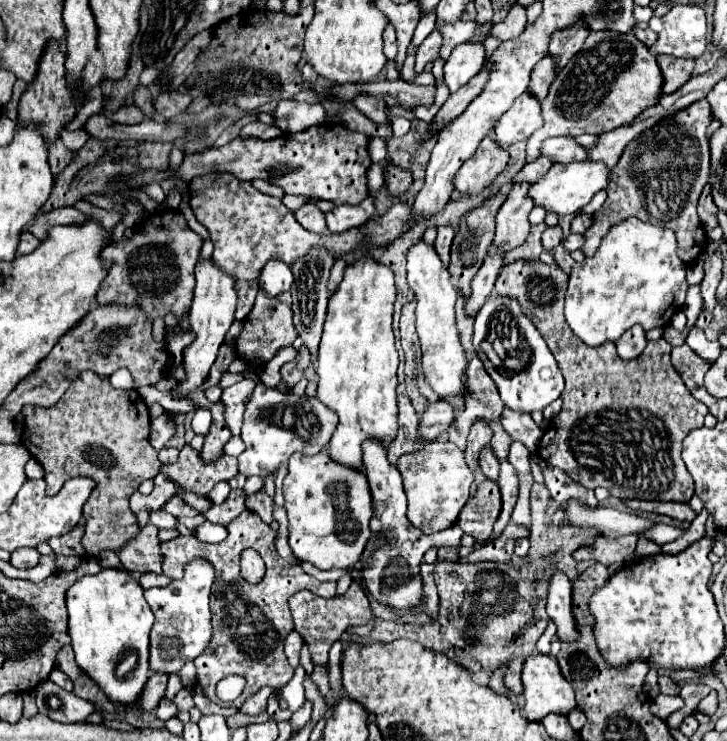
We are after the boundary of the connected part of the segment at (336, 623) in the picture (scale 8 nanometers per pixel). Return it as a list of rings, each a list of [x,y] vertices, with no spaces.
[[[352,582],[348,592],[344,596],[334,596],[334,598],[320,598],[308,590],[302,590],[290,598],[290,608],[296,624],[296,632],[302,636],[306,646],[310,648],[310,658],[314,666],[326,666],[328,664],[328,650],[330,646],[340,638],[340,634],[348,626],[360,626],[366,624],[372,618],[372,608],[358,586],[358,582]]]

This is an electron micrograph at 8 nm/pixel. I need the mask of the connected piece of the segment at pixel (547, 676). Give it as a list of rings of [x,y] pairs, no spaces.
[[[530,656],[524,664],[522,682],[524,682],[524,714],[530,722],[542,722],[542,718],[548,716],[550,712],[568,716],[568,712],[576,708],[574,690],[562,676],[558,662],[552,656]]]

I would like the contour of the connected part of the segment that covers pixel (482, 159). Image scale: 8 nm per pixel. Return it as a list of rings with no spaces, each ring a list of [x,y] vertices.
[[[490,136],[482,140],[478,150],[454,176],[454,188],[460,194],[472,196],[482,192],[486,186],[494,182],[494,178],[506,168],[508,164],[508,152],[504,148],[498,148]]]

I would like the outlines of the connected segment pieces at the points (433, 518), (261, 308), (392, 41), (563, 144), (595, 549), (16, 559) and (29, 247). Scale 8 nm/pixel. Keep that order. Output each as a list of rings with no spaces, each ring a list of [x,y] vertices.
[[[434,440],[412,454],[400,456],[398,470],[404,478],[404,490],[408,496],[408,520],[412,526],[420,528],[424,534],[434,534],[456,524],[460,510],[470,498],[470,484],[474,480],[474,472],[468,468],[464,452],[456,444]]]
[[[260,290],[258,296],[256,296],[256,302],[254,302],[254,308],[246,316],[244,328],[242,328],[240,336],[236,338],[236,356],[240,360],[244,360],[246,364],[250,364],[250,362],[266,364],[268,360],[272,360],[276,356],[276,352],[280,348],[292,346],[294,340],[296,340],[296,330],[294,330],[294,324],[292,324],[290,292],[282,292],[274,298],[270,298]]]
[[[388,24],[386,32],[384,32],[384,54],[386,54],[386,58],[394,60],[396,58],[396,50],[398,50],[398,46],[396,46],[396,34],[394,34],[392,24]]]
[[[570,136],[544,140],[540,154],[548,156],[556,164],[570,164],[570,162],[586,160],[586,150],[580,144],[576,144],[574,138],[570,138]]]
[[[634,534],[621,536],[616,539],[598,538],[596,544],[588,548],[578,548],[572,556],[576,562],[580,560],[596,560],[608,567],[614,562],[623,561],[636,548],[638,536]]]
[[[20,548],[16,552],[12,552],[12,566],[16,568],[34,568],[40,560],[40,552],[34,548]]]
[[[22,230],[22,236],[20,236],[20,244],[18,244],[16,254],[28,254],[28,252],[32,252],[38,244],[40,244],[38,238],[34,238],[30,232]]]

